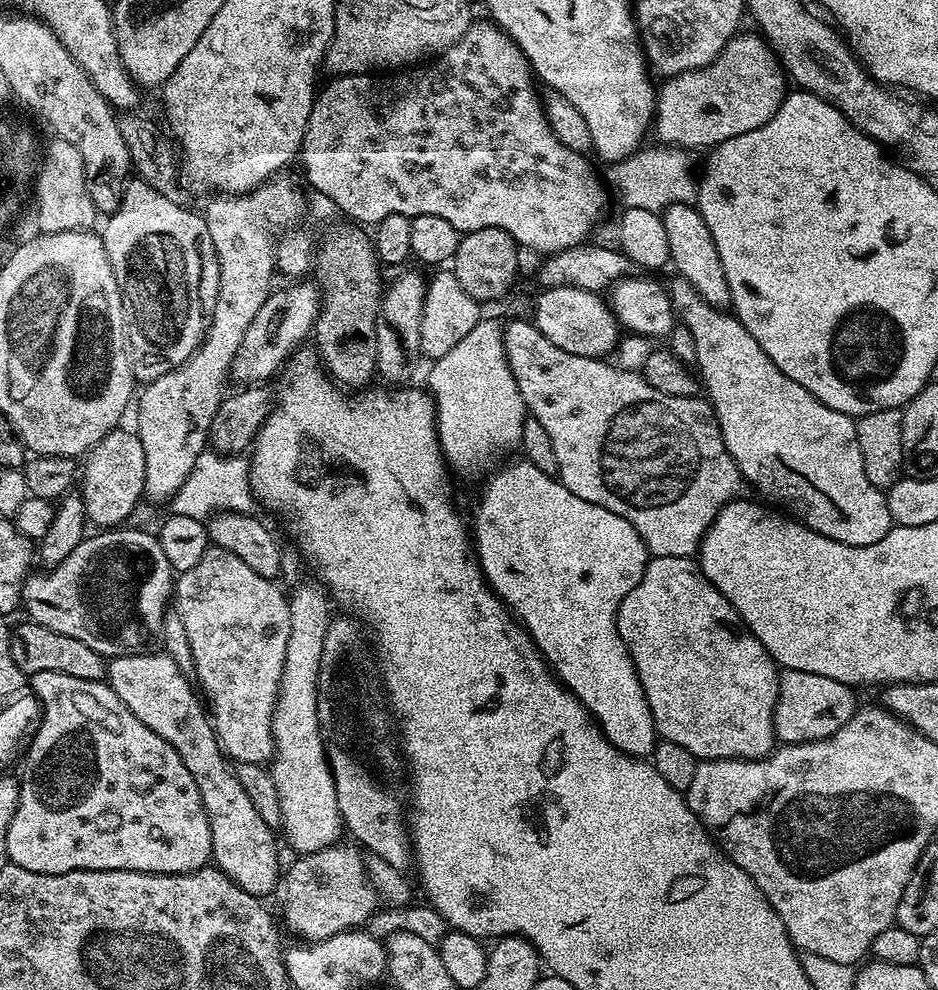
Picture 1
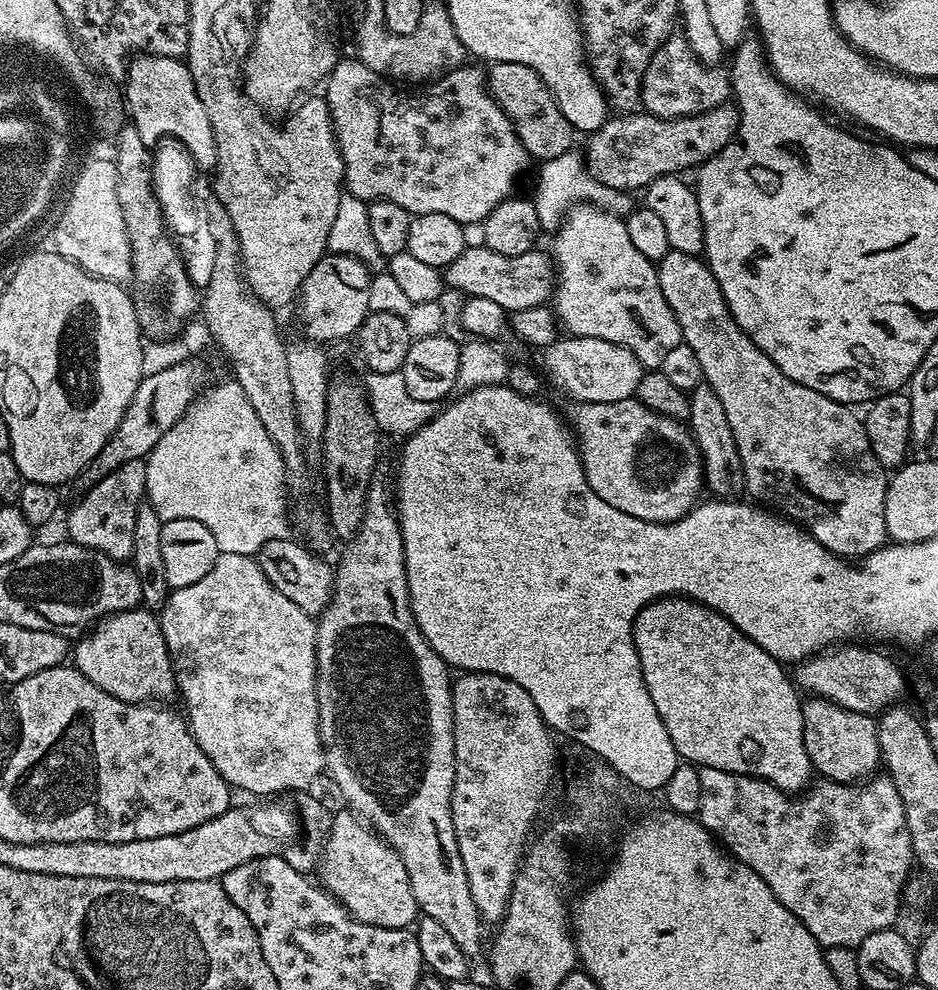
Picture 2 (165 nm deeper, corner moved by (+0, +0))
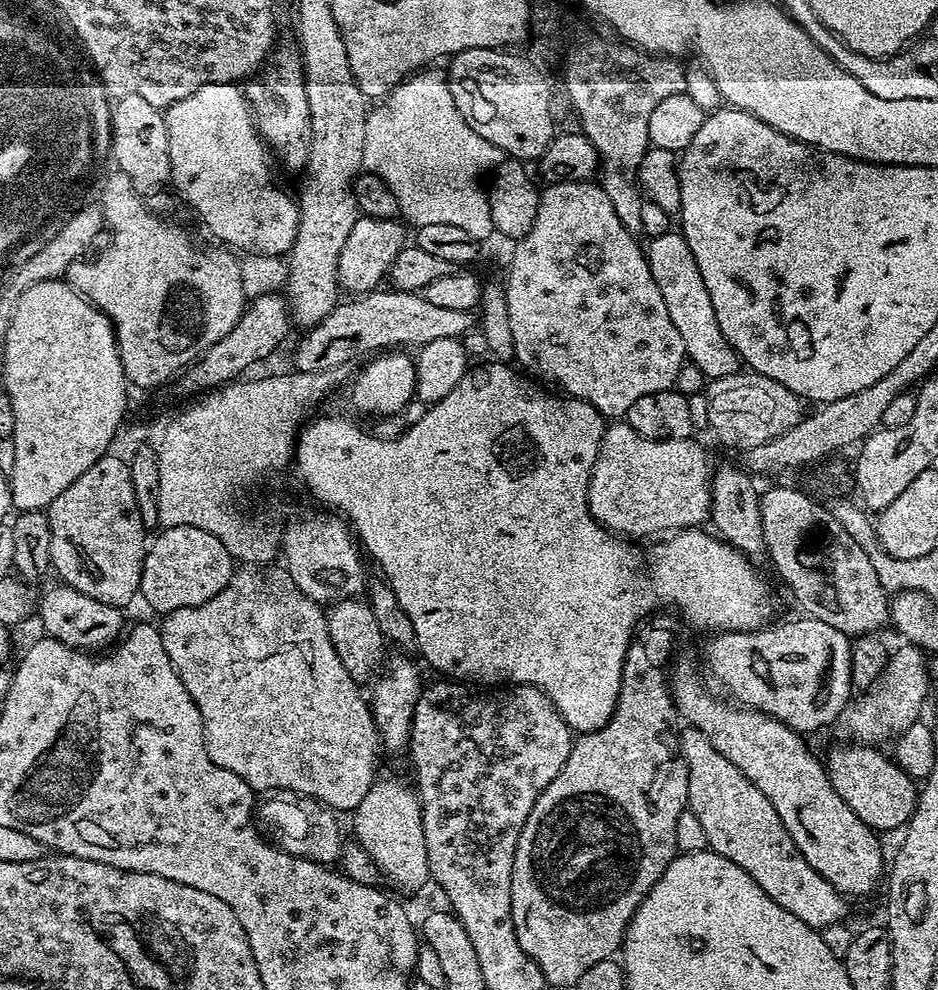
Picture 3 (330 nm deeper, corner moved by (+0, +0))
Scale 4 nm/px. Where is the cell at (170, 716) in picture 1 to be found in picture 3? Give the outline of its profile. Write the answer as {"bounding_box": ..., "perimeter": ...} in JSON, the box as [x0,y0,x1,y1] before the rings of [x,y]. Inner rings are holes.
{"bounding_box":[38,582,126,654],"perimeter":[[[56,582],[53,588],[42,592],[38,600],[38,616],[39,612],[40,624],[48,631],[45,633],[51,639],[89,654],[111,649],[121,639],[126,628],[123,616],[125,613],[121,609],[113,604],[98,602],[98,598],[90,598],[63,582]]]}

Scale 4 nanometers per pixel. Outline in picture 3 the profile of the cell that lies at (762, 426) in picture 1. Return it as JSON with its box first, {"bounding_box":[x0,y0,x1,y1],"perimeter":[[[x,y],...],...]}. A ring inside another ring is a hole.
{"bounding_box":[646,230,741,381],"perimeter":[[[669,230],[666,234],[651,237],[646,244],[646,255],[650,274],[654,274],[654,282],[658,282],[658,290],[666,302],[666,311],[678,329],[682,338],[684,355],[706,376],[709,381],[726,378],[741,371],[740,356],[726,342],[726,334],[722,334],[722,326],[718,326],[718,314],[714,314],[714,302],[710,302],[710,290],[706,290],[706,282],[702,282],[702,274],[694,262],[694,250],[690,250],[690,242],[686,242],[683,232]]]}

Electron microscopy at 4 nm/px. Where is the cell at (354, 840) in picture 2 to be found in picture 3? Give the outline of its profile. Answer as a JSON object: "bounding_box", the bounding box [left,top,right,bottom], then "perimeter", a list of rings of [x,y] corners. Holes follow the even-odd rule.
{"bounding_box":[350,779,430,892],"perimeter":[[[377,779],[370,790],[366,790],[366,798],[358,802],[350,819],[352,832],[356,835],[355,843],[364,848],[377,864],[379,875],[404,892],[416,892],[424,883],[429,883],[430,877],[420,797],[409,785],[408,788],[400,780]]]}

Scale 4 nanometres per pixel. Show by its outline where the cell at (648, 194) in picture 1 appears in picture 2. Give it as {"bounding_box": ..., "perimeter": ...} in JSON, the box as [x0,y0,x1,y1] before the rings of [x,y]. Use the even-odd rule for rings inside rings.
{"bounding_box":[534,150,629,233],"perimeter":[[[573,150],[566,154],[558,154],[558,158],[550,158],[539,165],[536,172],[536,196],[534,203],[538,210],[538,222],[545,233],[555,233],[560,221],[573,206],[595,206],[615,214],[629,211],[629,197],[623,192],[615,192],[612,188],[602,186],[602,182],[588,173],[588,166],[579,151]]]}

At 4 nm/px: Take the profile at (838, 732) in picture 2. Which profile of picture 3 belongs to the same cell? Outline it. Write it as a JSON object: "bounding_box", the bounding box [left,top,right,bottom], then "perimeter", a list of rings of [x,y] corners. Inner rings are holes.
{"bounding_box":[826,746,917,833],"perimeter":[[[851,746],[852,748],[832,748],[826,756],[828,777],[838,790],[838,798],[866,822],[877,833],[892,832],[903,829],[912,811],[916,809],[917,785],[896,764],[891,755],[883,756],[881,749],[876,746]]]}

